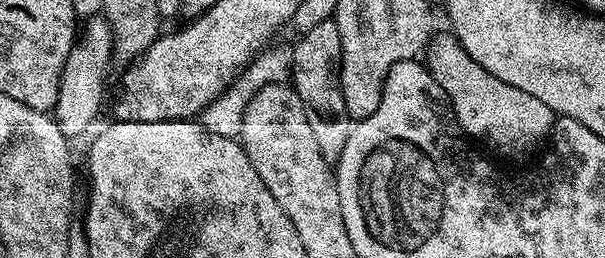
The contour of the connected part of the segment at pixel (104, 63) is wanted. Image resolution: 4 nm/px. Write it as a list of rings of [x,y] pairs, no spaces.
[[[103,17],[90,18],[74,42],[71,53],[67,53],[61,74],[55,118],[65,136],[73,137],[76,131],[83,130],[96,117],[97,110],[101,107],[101,98],[105,95],[105,82],[109,79],[109,63],[113,62],[113,35],[108,21]]]

